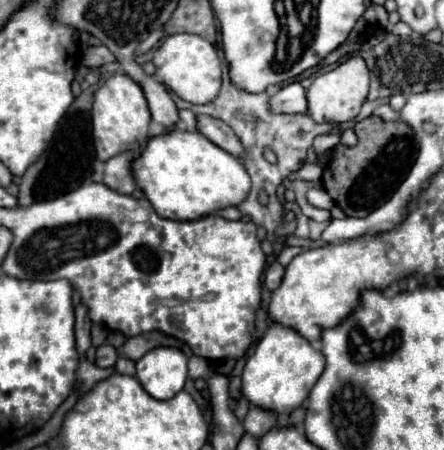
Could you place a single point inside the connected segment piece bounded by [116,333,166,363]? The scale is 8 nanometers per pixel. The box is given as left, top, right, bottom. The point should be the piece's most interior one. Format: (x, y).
(135, 348)

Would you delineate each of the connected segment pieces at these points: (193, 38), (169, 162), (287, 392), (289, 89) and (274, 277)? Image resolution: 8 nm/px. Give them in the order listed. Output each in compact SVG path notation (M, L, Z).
M190 33L168 35L154 53L154 65L156 65L156 79L184 101L208 103L220 91L222 65L218 51L210 41L202 39L200 35L190 35Z
M170 131L160 137L148 139L144 153L140 153L140 161L136 161L136 183L152 201L152 207L160 217L168 217L174 221L196 221L200 217L212 215L226 207L238 207L250 193L252 181L240 159L224 151L222 147L208 141L202 133L188 131Z
M272 321L254 355L246 361L242 373L242 393L246 395L250 405L272 409L276 413L290 413L306 401L312 385L318 381L322 371L324 355L316 351L310 341L304 339L296 329Z
M294 81L270 95L270 111L272 113L306 113L308 103L306 103L306 91L304 87Z
M272 263L272 265L268 267L266 277L264 277L266 289L268 289L268 291L276 291L276 289L280 287L280 283L282 283L282 277L284 277L284 267L282 267L280 263Z

